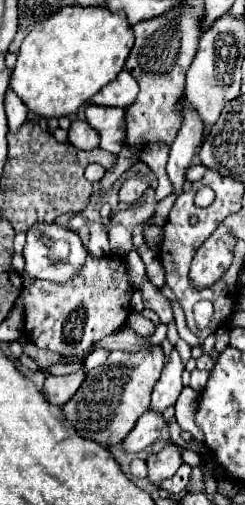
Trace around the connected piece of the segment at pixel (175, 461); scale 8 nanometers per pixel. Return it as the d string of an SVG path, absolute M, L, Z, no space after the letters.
M166 447L160 453L150 455L146 459L146 465L148 465L148 479L150 479L150 483L152 485L160 485L162 481L170 479L178 471L178 467L182 465L180 449Z

